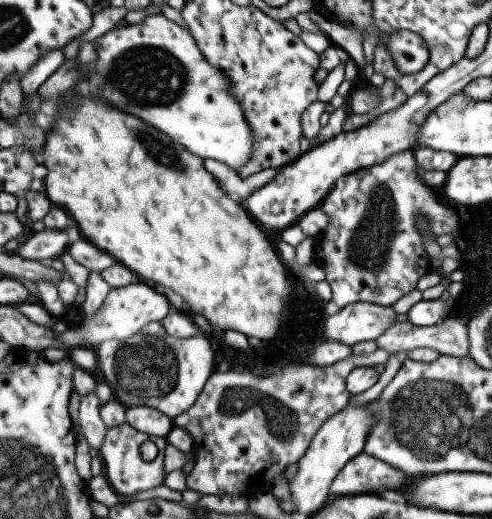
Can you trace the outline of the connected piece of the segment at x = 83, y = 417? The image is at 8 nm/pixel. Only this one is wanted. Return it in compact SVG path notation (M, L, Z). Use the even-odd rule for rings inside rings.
M95 390L80 395L79 401L78 423L82 435L90 447L98 449L107 430L106 425L99 416L101 403L95 395Z

